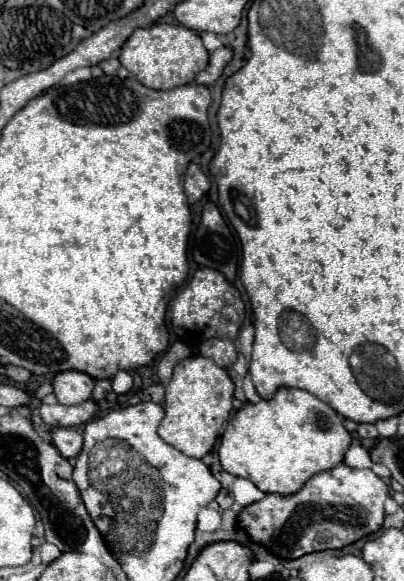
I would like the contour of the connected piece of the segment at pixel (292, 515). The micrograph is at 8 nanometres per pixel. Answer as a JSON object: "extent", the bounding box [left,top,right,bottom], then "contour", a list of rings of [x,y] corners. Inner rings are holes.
{"extent":[238,464,388,558],"contour":[[[346,464],[314,474],[302,490],[294,494],[266,494],[262,500],[246,506],[238,516],[238,526],[248,532],[254,542],[262,542],[270,552],[282,558],[300,558],[310,552],[338,550],[378,532],[384,524],[384,500],[388,498],[388,486],[372,470],[356,470]]]}

